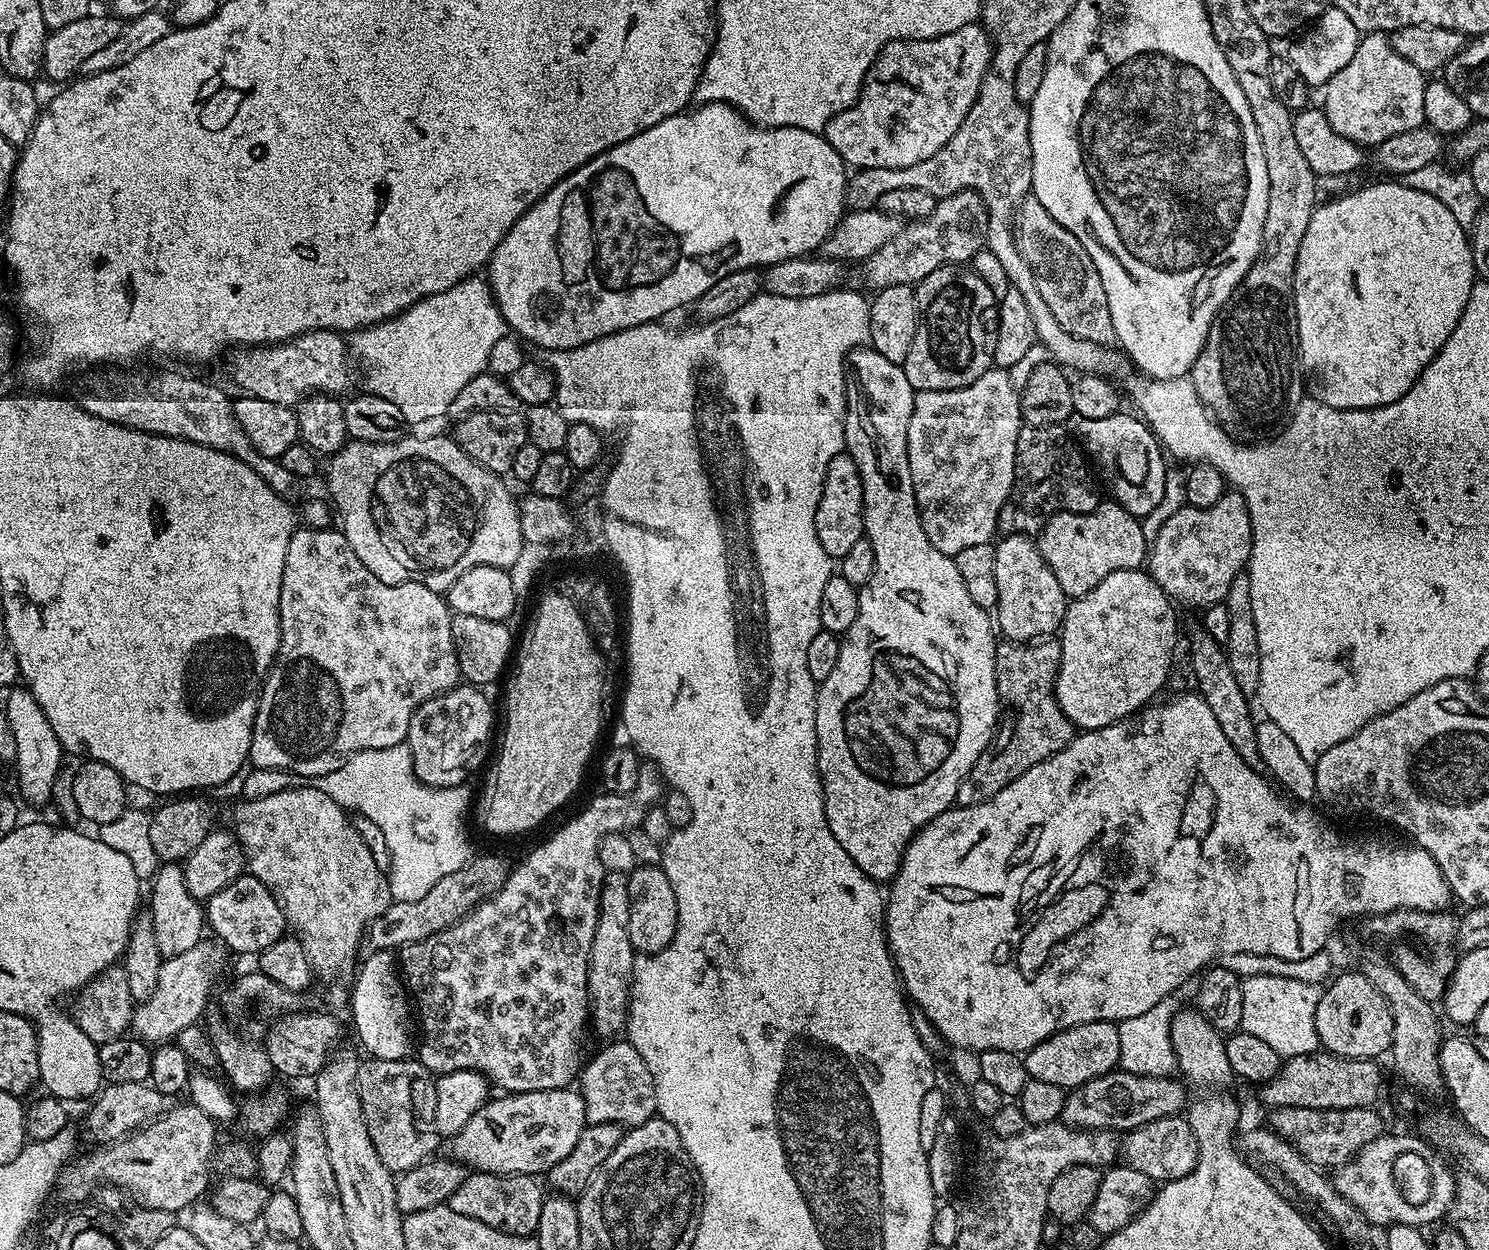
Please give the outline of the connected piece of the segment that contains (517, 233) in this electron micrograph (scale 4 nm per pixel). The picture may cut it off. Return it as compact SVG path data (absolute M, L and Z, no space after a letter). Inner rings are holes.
M700 104L658 122L658 126L650 126L650 130L642 130L642 134L634 134L634 138L598 154L558 181L541 200L530 206L530 210L526 210L526 214L522 214L522 218L518 218L518 222L514 222L514 226L510 226L506 238L498 242L486 265L486 279L505 325L521 341L529 340L540 348L558 352L577 348L618 330L663 321L668 318L664 316L670 315L675 308L695 305L698 297L706 294L718 278L726 278L726 274L747 268L763 270L786 258L815 253L845 214L848 178L844 160L821 133L801 128L766 128L747 120L744 113L728 104Z

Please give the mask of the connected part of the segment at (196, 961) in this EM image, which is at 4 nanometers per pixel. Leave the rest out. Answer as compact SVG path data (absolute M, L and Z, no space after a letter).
M205 938L198 946L194 946L194 950L185 950L183 954L167 957L160 966L156 993L149 1000L135 1005L132 1013L135 1035L145 1042L168 1042L179 1037L188 1027L199 1025L209 1011L208 999L212 996L216 971L224 956L226 957L226 949L219 940Z

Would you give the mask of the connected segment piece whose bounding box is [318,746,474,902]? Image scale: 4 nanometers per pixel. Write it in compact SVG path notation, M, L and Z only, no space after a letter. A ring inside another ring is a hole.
M401 746L362 750L348 759L338 770L319 777L318 786L326 794L330 794L330 798L334 798L338 806L353 813L360 812L356 814L381 828L382 834L386 834L386 846L390 846L392 866L387 877L393 901L418 902L418 898L423 898L440 879L446 878L446 874L462 870L462 866L468 863L468 824L464 821L464 815L471 804L473 807L474 796L472 800L472 792L464 784L453 788L432 788L429 784L423 784L414 774L408 774L404 784L400 784L400 754Z

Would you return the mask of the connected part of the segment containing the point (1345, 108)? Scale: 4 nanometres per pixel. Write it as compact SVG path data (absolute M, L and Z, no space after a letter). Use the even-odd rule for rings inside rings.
M1370 32L1361 35L1354 58L1350 58L1330 82L1322 85L1322 110L1330 126L1334 126L1342 138L1350 138L1350 142L1361 146L1375 146L1386 142L1386 138L1394 138L1394 134L1424 124L1422 94L1425 83L1425 72L1418 70L1414 62L1406 62L1406 58L1392 48L1392 41L1385 33Z

